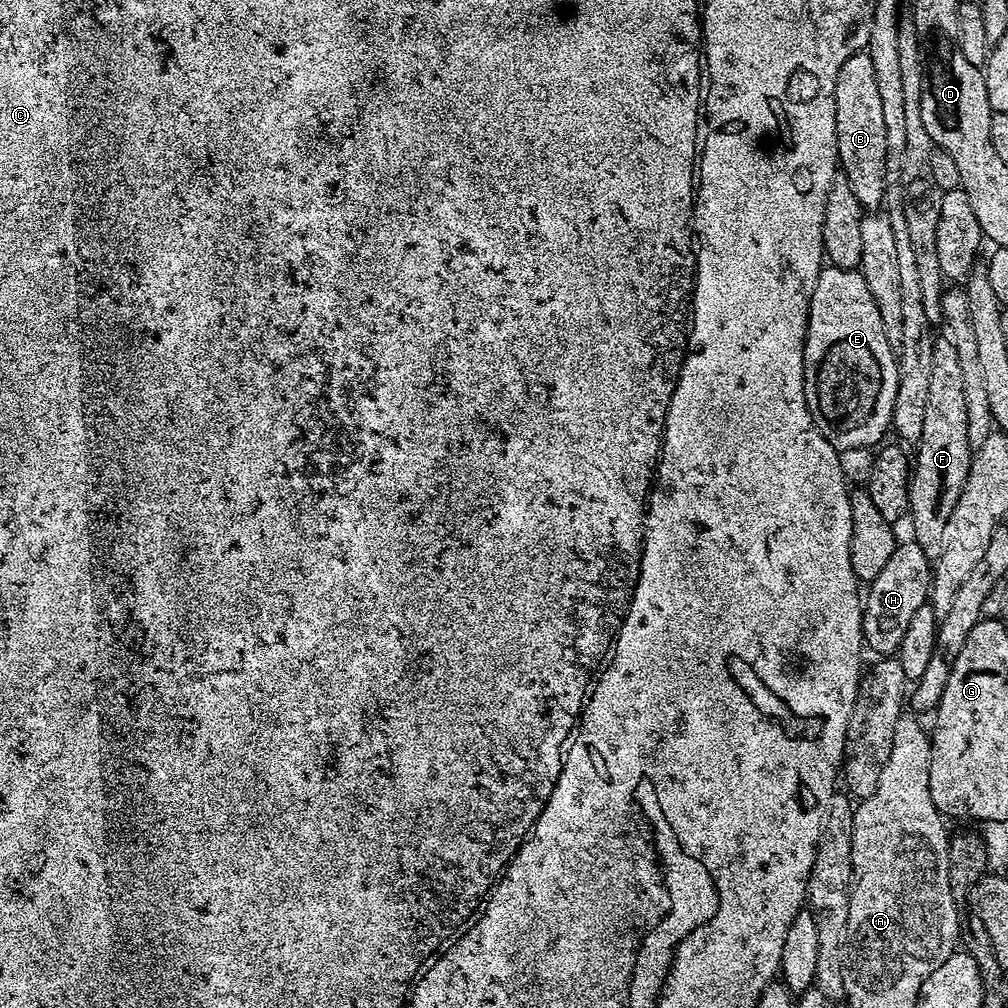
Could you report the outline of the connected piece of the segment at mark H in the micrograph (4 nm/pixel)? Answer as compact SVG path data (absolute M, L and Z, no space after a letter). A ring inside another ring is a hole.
M908 538L906 542L897 543L894 554L886 562L886 567L878 573L878 578L870 581L866 595L862 600L864 610L864 643L873 648L880 658L888 658L899 653L902 638L918 606L929 603L932 587L933 561L918 546L916 541Z

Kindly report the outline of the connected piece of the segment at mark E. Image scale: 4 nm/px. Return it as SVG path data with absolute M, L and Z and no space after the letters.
M821 268L808 307L804 393L822 438L837 450L879 445L892 426L899 369L897 353L882 326L882 314L878 314L866 278L855 268Z

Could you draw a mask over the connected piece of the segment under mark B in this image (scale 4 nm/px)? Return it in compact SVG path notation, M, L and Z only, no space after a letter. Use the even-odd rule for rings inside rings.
M867 51L846 58L842 70L838 70L838 82L834 86L834 122L838 134L839 171L850 182L863 208L879 209L886 194L886 122L882 118L882 97L878 91L878 77L874 75L874 62L870 62Z

